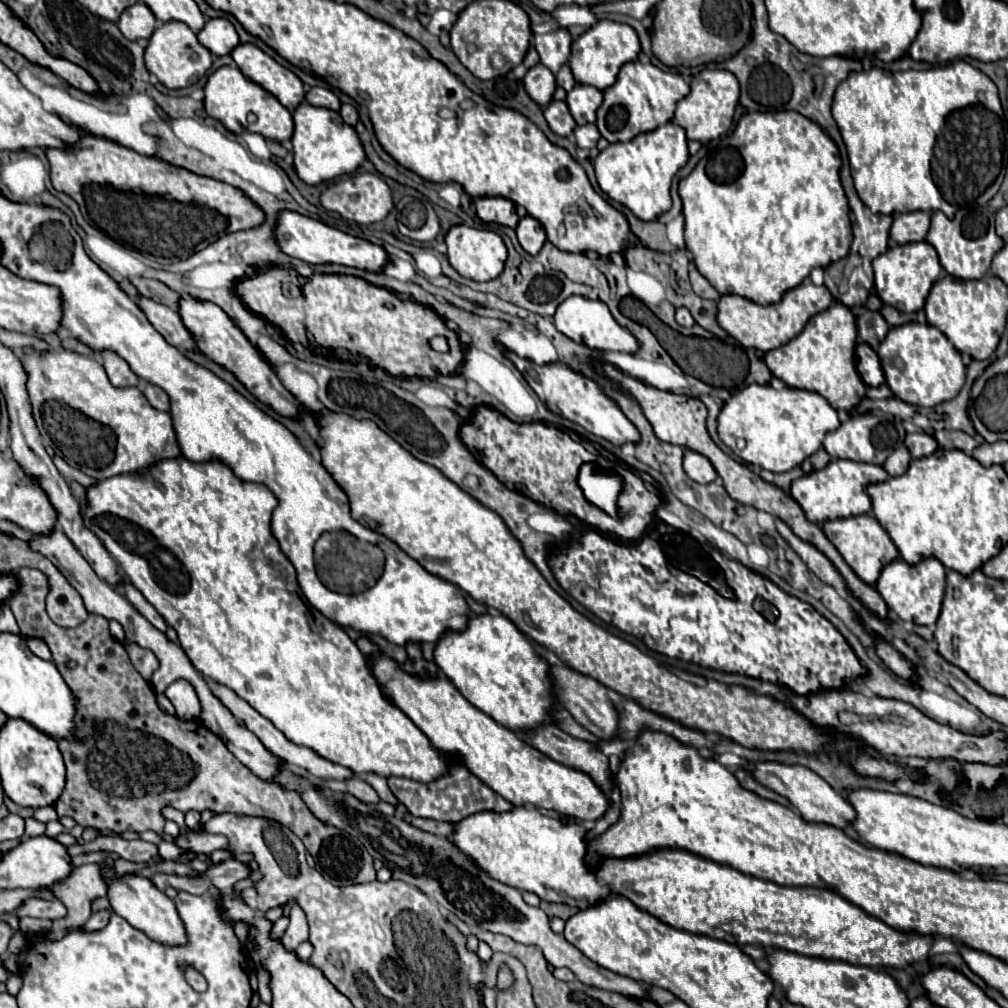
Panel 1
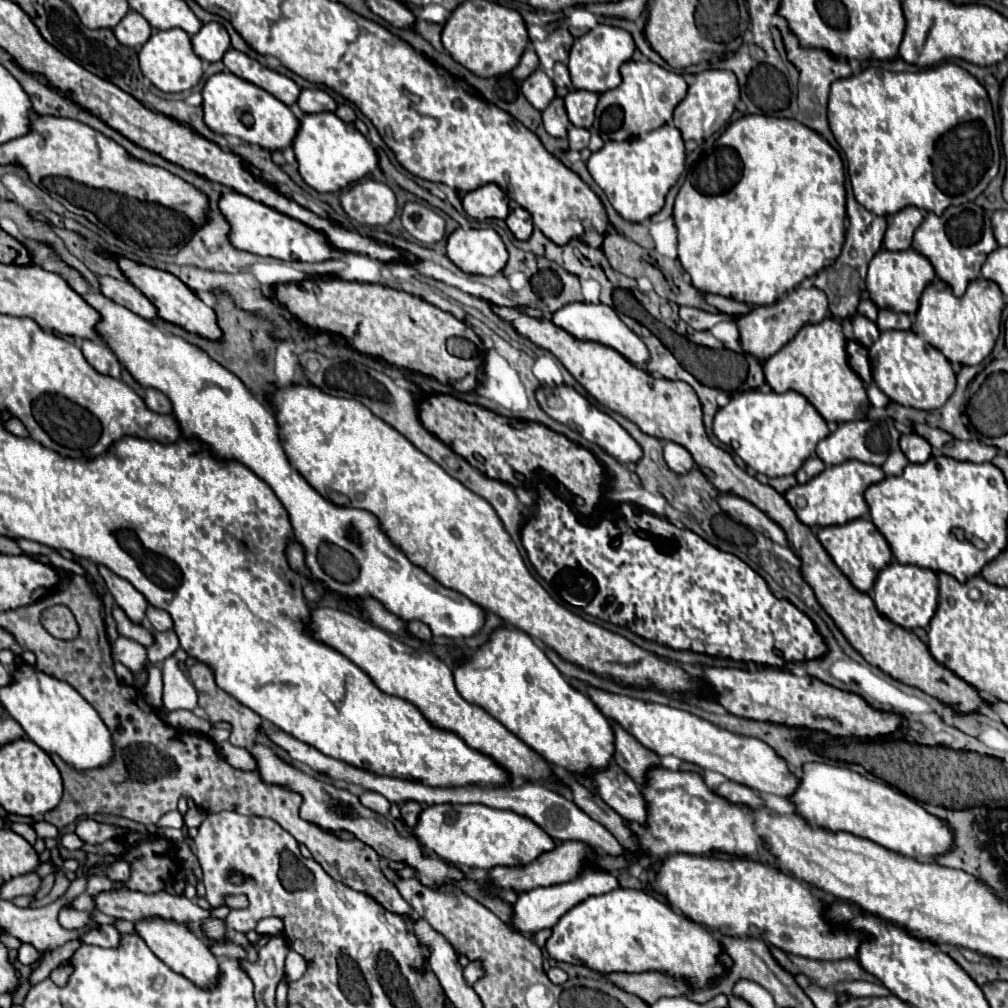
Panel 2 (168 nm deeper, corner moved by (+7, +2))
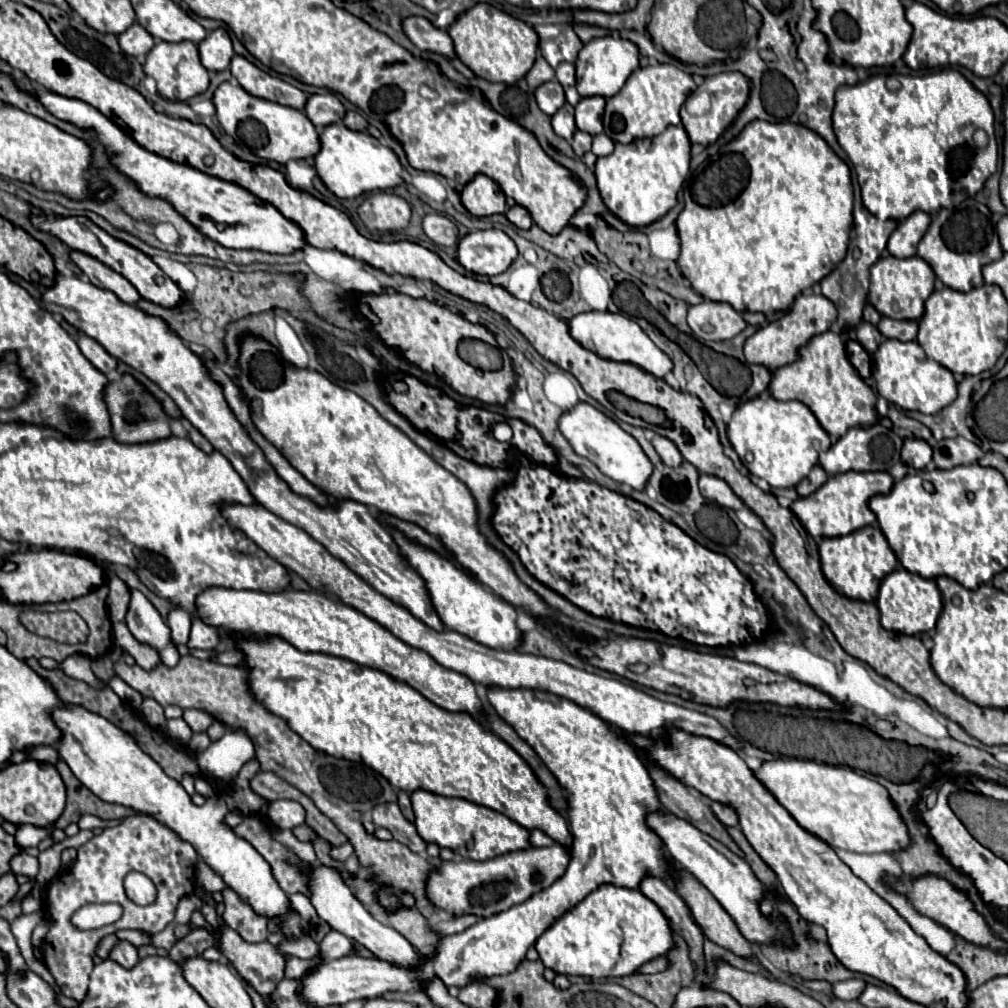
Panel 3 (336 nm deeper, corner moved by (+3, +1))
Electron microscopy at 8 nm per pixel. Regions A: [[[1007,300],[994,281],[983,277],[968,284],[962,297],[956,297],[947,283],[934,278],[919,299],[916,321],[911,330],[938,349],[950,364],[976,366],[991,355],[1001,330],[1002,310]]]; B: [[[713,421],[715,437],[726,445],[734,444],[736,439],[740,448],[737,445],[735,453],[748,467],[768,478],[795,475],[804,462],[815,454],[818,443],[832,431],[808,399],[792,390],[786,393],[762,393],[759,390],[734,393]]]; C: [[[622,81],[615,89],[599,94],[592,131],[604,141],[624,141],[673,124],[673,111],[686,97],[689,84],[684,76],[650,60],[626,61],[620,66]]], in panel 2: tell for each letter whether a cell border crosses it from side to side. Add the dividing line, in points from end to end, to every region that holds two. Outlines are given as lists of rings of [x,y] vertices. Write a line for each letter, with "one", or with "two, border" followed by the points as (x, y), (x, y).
A: one
B: one
C: one

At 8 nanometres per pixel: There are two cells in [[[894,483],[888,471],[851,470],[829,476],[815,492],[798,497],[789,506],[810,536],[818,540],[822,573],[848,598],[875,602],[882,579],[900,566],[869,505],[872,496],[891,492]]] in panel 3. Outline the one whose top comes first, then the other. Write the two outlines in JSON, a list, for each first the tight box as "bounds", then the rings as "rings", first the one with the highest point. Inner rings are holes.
[{"bounds":[789,470,895,540],"rings":[[[854,470],[829,476],[826,483],[809,496],[798,497],[789,506],[802,526],[816,540],[823,537],[844,536],[877,523],[876,514],[872,512],[869,501],[876,494],[891,492],[895,483],[888,471],[856,472]]]},{"bounds":[818,524,900,602],"rings":[[[877,524],[864,526],[844,536],[823,537],[818,540],[818,545],[822,573],[840,594],[854,600],[875,602],[882,579],[900,566],[896,554]]]}]

